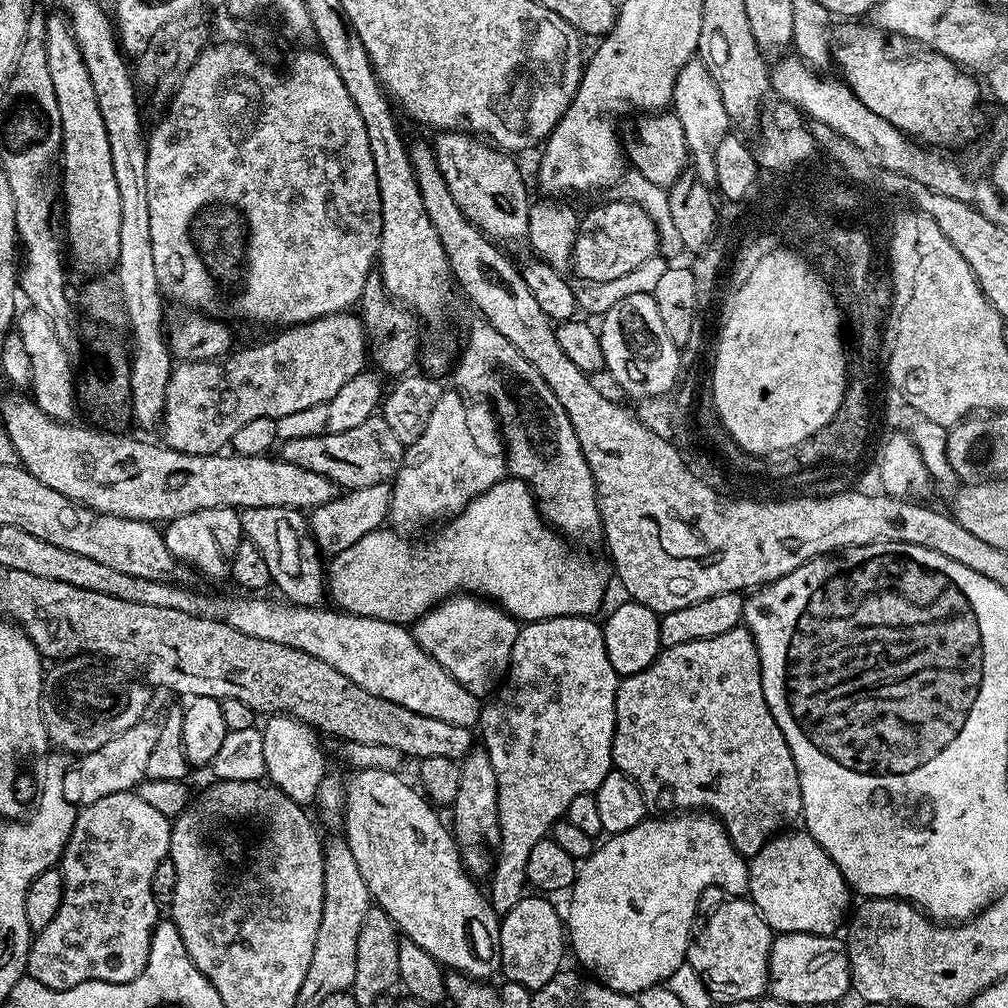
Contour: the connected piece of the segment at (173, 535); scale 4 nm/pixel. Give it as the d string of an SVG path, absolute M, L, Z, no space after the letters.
M214 506L210 510L194 510L194 514L182 514L167 521L162 528L166 550L177 561L193 564L204 576L220 580L232 571L232 559L241 542L240 512L235 508Z

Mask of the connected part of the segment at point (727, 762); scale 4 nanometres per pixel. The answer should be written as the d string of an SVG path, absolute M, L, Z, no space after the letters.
M743 626L732 628L726 634L718 634L709 640L682 642L682 646L661 647L646 670L638 674L630 674L621 679L616 691L616 725L614 726L614 742L612 743L612 762L617 772L624 772L631 780L636 781L645 805L649 809L657 808L660 814L687 814L693 810L707 810L723 824L728 831L732 844L740 851L741 856L751 858L766 846L773 836L783 833L785 829L801 819L802 786L798 782L798 770L794 766L794 758L790 754L790 746L786 746L786 738L782 738L782 730L778 730L778 722L774 722L774 714L770 714L770 706L766 706L766 698L762 694L762 674L760 659L752 633Z

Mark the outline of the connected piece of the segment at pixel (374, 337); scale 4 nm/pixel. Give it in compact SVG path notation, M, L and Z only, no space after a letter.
M373 270L366 278L366 286L362 286L362 294L358 301L358 315L364 323L364 334L368 338L368 356L376 365L377 373L385 377L399 378L409 371L408 368L418 360L418 342L416 338L415 319L408 320L409 313L397 301L389 296L379 271Z

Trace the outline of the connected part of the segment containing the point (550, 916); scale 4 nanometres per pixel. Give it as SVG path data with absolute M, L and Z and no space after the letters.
M525 894L511 910L502 917L500 922L500 972L504 980L518 982L530 989L538 989L546 986L554 974L561 971L564 960L564 948L566 952L566 924L556 913L556 908L551 904L551 899L540 894Z

